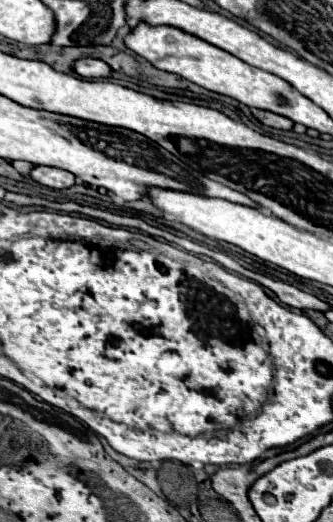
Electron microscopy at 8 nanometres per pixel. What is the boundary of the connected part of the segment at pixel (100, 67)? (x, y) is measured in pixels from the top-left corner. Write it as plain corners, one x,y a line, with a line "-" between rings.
79,58
73,62
73,72
83,76
83,78
105,78
111,74
111,68
101,60

